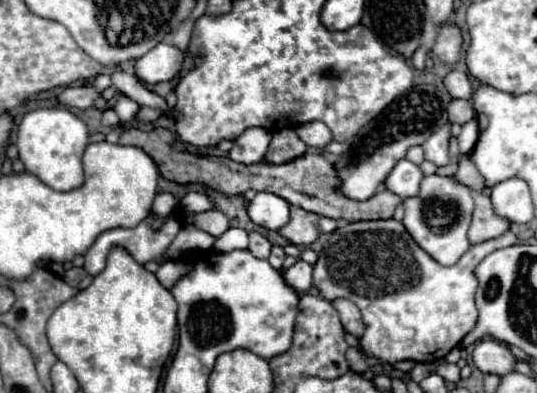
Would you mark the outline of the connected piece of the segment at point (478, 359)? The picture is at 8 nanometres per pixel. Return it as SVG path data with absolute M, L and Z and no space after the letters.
M486 338L480 340L472 352L474 366L480 368L484 374L496 374L496 376L506 376L514 372L516 368L516 358L510 352L510 348L498 340Z

